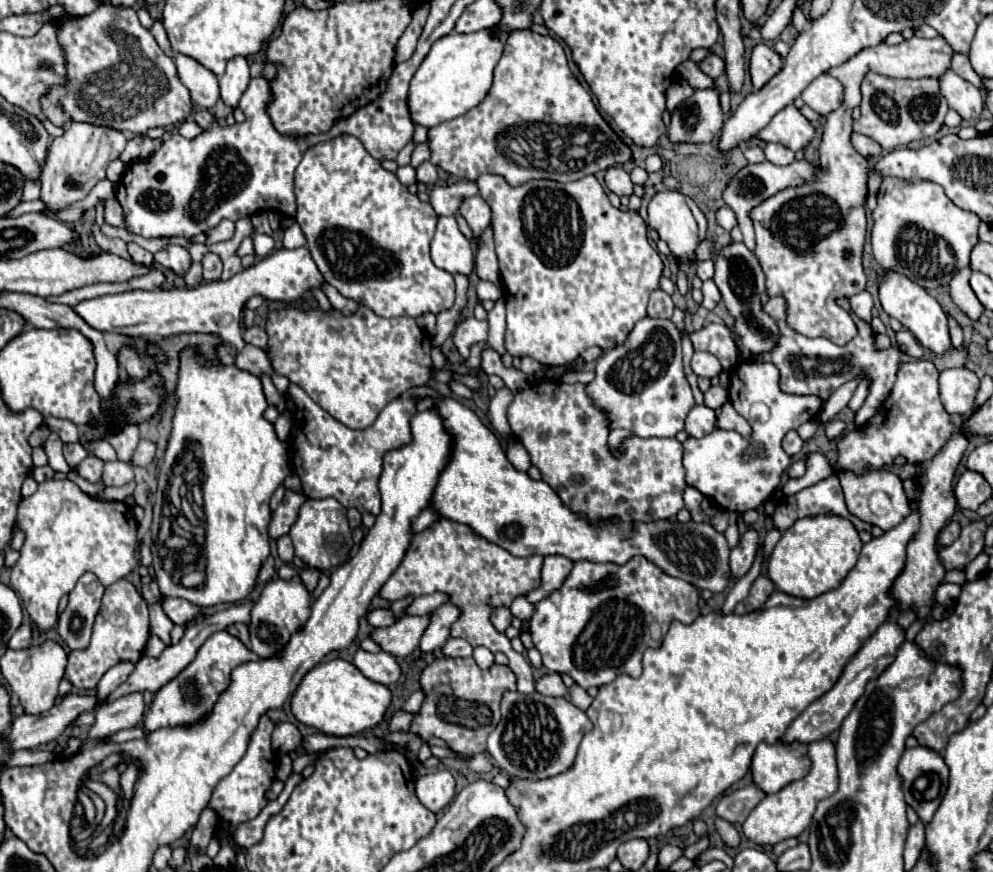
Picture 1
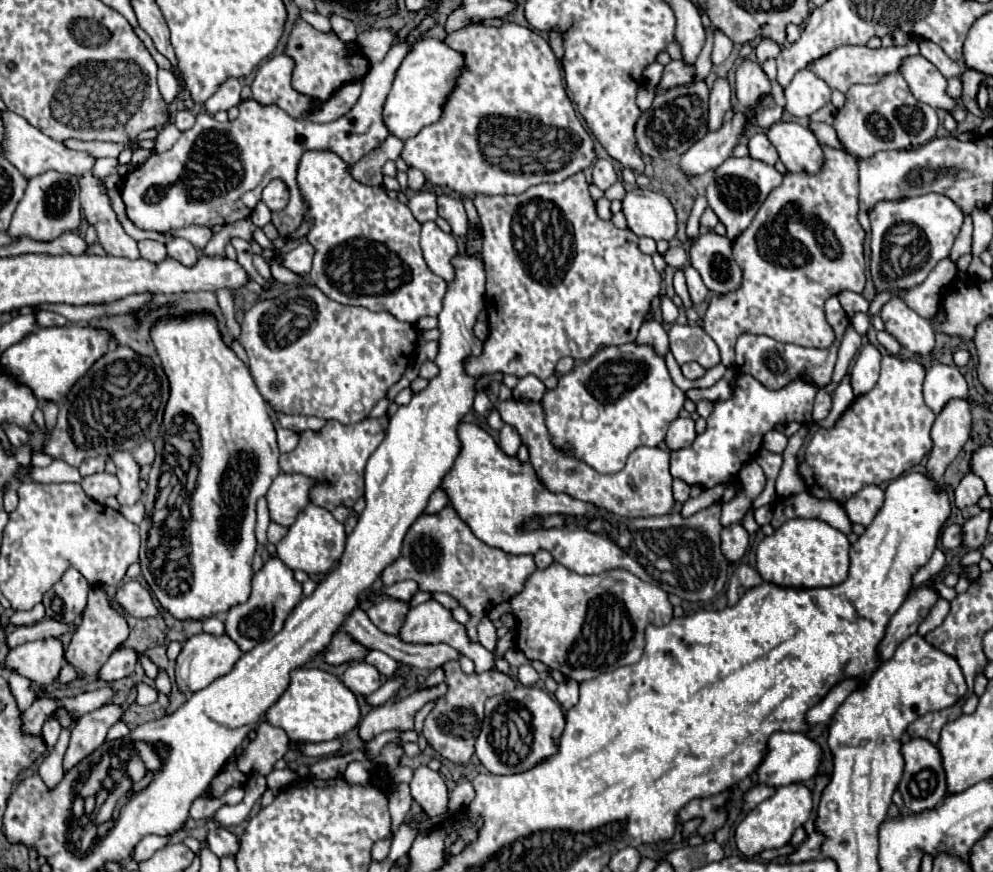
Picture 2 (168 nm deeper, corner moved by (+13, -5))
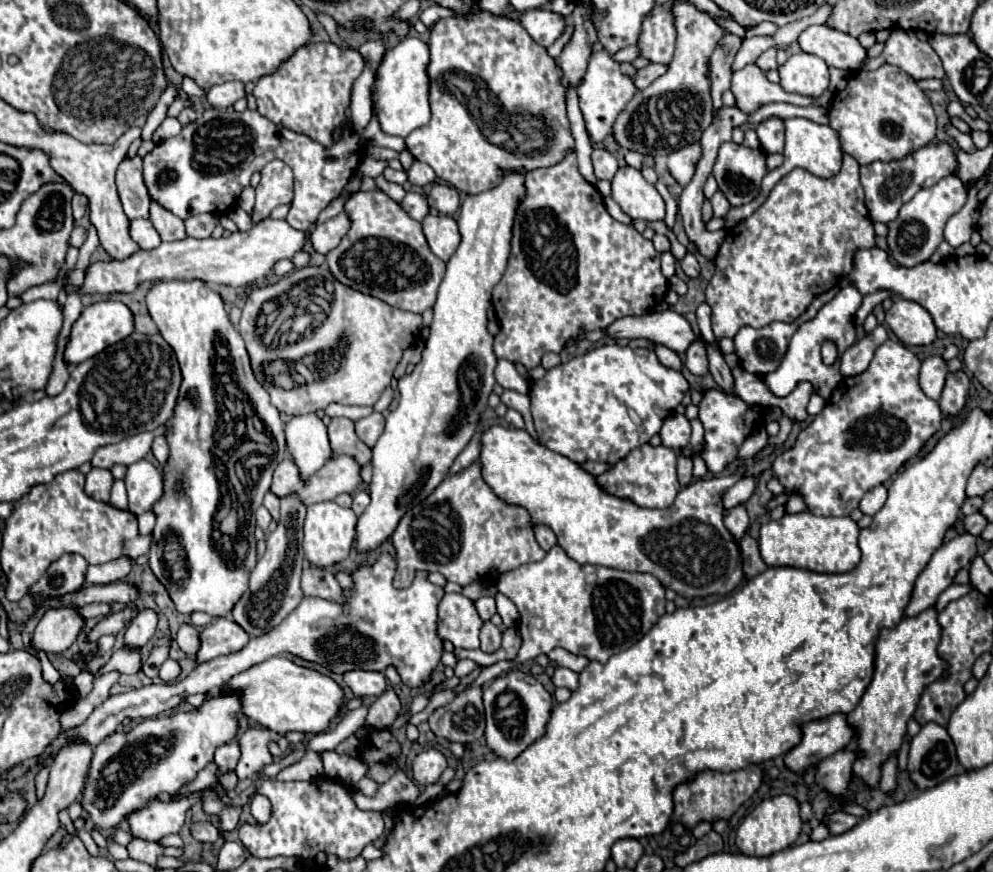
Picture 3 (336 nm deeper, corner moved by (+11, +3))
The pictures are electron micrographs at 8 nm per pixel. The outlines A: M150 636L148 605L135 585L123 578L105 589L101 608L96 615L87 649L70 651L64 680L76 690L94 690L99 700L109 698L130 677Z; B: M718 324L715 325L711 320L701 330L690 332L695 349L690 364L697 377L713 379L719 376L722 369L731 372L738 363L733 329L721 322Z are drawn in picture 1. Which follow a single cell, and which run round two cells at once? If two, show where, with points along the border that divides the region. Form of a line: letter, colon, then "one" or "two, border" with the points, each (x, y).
A: two, border (134, 664), (130, 661), (119, 661), (98, 681), (95, 690)
B: two, border (695, 350), (710, 352), (718, 360), (722, 368)

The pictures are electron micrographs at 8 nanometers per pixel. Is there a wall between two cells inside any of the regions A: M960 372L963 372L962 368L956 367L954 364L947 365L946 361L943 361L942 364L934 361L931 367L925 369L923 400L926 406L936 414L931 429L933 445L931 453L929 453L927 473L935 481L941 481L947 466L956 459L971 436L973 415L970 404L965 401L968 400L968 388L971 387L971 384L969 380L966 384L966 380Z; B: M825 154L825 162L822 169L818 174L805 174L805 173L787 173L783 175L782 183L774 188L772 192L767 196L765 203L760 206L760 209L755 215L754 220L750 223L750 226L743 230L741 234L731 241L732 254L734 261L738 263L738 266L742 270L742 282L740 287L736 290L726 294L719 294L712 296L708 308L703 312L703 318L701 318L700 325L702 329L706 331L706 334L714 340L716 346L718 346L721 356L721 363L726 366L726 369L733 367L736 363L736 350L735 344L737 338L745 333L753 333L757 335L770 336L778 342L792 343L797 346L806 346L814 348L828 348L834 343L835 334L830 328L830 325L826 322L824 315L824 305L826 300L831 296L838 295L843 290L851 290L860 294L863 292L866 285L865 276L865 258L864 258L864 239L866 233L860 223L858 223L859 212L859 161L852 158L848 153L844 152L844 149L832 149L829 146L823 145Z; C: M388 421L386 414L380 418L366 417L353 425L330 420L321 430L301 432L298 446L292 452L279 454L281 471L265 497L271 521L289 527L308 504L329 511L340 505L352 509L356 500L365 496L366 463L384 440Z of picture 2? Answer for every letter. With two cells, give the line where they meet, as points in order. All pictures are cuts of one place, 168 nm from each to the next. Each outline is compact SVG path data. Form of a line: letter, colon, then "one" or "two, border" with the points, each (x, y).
A: two, border (964, 401), (961, 398), (950, 400), (937, 415)
B: one
C: two, border (281, 471), (302, 473), (317, 482), (309, 492), (311, 503)

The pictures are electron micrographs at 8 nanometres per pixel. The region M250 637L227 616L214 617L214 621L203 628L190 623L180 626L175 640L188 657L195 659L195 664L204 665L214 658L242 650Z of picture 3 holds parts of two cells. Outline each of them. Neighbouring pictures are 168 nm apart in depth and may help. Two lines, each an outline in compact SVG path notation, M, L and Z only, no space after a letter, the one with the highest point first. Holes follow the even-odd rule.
M227 616L214 617L210 625L200 628L199 637L200 646L197 647L194 659L195 664L204 665L214 658L242 650L251 636Z
M190 623L180 626L175 640L188 657L194 658L197 647L200 646L200 628L194 627Z

